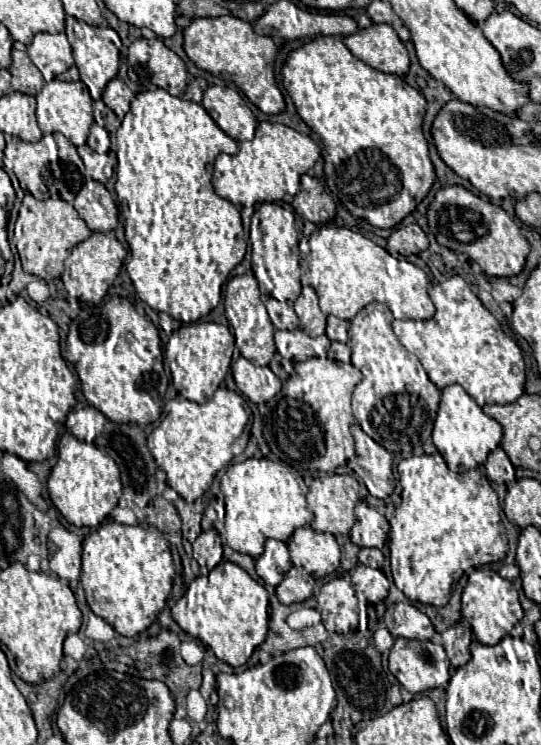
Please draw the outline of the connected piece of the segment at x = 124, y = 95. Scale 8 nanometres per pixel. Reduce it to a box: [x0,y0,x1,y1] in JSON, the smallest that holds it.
[102,78,134,118]

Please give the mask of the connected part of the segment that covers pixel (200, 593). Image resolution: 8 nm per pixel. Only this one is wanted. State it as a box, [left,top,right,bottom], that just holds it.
[171,562,268,666]

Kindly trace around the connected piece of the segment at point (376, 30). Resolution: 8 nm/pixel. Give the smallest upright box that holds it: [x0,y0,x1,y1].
[344,24,410,76]

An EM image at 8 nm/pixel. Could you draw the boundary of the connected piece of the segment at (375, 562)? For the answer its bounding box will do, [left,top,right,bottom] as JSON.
[358,548,384,569]

